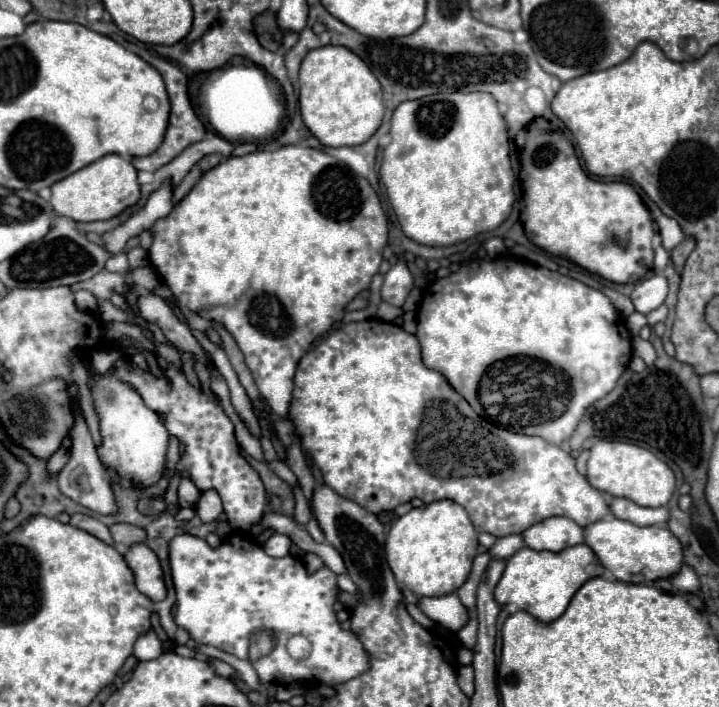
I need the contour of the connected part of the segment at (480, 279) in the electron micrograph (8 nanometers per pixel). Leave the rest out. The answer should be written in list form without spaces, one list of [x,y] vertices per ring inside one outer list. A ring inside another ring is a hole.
[[[502,257],[502,259],[494,259],[494,261],[483,261],[479,259],[470,260],[462,263],[456,273],[450,273],[444,279],[434,281],[422,299],[420,311],[418,311],[418,331],[416,337],[420,341],[422,347],[422,359],[424,365],[442,373],[446,377],[446,381],[472,405],[472,409],[486,419],[488,423],[514,431],[514,433],[524,433],[524,435],[538,435],[542,439],[546,439],[552,445],[560,445],[562,441],[566,441],[578,421],[582,419],[584,411],[598,399],[602,399],[606,393],[610,393],[610,389],[614,389],[614,385],[618,383],[620,375],[624,373],[624,369],[630,363],[630,353],[632,353],[632,341],[630,341],[630,333],[624,327],[624,319],[620,317],[620,313],[614,309],[614,305],[610,303],[610,299],[594,289],[588,287],[576,279],[570,279],[566,275],[560,275],[556,271],[544,269],[544,267],[532,267],[526,265],[522,261],[516,261],[512,257]]]

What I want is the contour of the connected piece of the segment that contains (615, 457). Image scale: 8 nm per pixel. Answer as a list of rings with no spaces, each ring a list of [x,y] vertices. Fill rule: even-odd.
[[[601,438],[590,449],[586,477],[598,491],[614,497],[626,497],[642,507],[664,507],[676,489],[674,471],[664,461],[660,461],[648,449],[638,447],[636,443],[618,439]]]

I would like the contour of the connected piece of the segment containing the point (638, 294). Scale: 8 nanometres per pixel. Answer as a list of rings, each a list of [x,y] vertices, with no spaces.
[[[656,273],[656,275],[652,275],[650,279],[644,279],[638,285],[632,291],[630,299],[634,301],[636,311],[646,315],[646,313],[658,309],[664,303],[666,295],[668,295],[668,281],[666,281],[666,277],[662,273]]]

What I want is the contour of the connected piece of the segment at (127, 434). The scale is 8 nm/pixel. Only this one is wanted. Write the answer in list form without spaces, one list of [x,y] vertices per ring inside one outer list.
[[[112,373],[98,377],[92,391],[102,433],[102,447],[98,447],[100,461],[112,467],[120,479],[134,481],[144,487],[156,483],[162,477],[168,449],[168,433],[158,415],[144,405],[136,391],[116,379]]]

